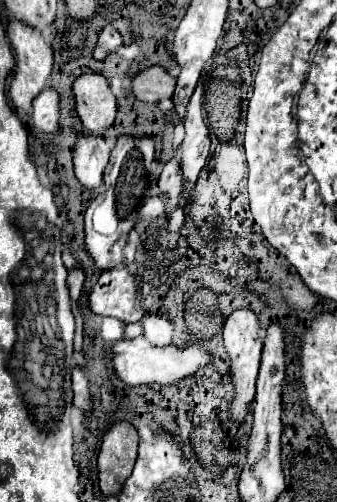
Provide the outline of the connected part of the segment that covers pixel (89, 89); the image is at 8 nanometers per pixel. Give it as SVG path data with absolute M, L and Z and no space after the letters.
M83 74L73 84L77 114L91 132L105 132L115 120L115 96L109 82L101 74Z

